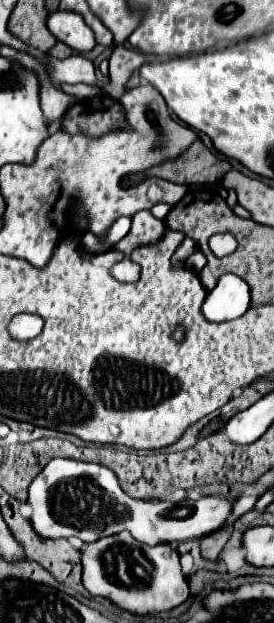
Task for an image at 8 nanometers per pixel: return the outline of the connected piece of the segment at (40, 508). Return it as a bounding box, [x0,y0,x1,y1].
[28,459,234,545]

